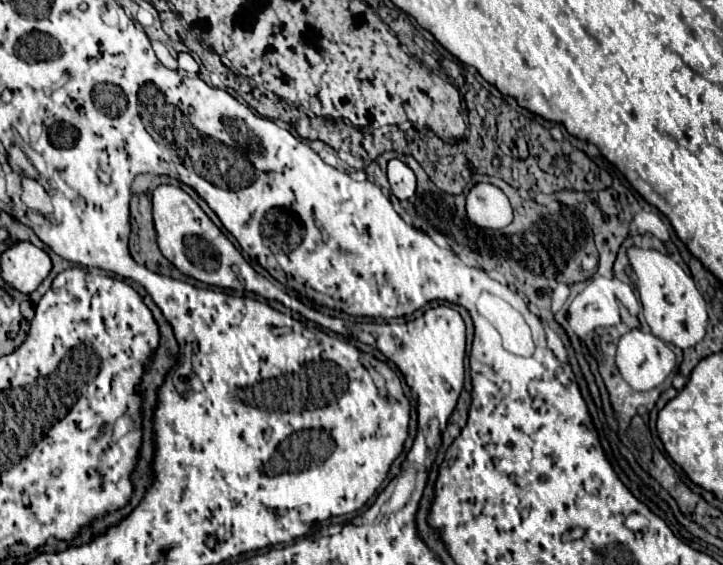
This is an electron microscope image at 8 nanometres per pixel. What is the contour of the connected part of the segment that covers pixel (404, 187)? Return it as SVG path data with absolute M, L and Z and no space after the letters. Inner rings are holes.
M391 159L387 165L387 177L391 183L391 191L397 199L409 199L415 195L415 173L401 161Z

